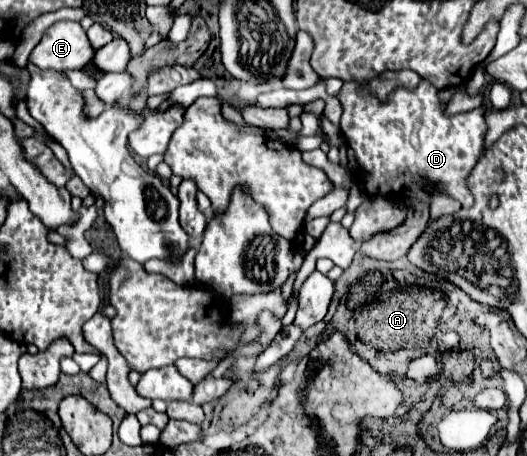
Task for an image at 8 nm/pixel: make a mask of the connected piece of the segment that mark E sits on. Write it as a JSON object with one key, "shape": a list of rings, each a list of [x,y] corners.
{"shape":[[[57,21],[31,51],[29,61],[39,69],[83,69],[91,63],[95,51],[89,45],[83,27],[77,21]]]}

